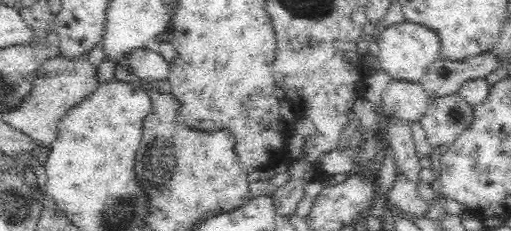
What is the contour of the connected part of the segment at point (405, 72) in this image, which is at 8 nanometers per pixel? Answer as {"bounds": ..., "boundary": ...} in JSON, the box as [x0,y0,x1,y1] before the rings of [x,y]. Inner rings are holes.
{"bounds":[377,21,440,83],"boundary":[[[404,21],[401,24],[388,26],[379,34],[377,43],[379,46],[377,60],[380,68],[388,73],[393,80],[418,83],[429,64],[440,59],[440,37],[438,37],[438,33],[434,29],[430,29],[429,26],[422,24]]]}

